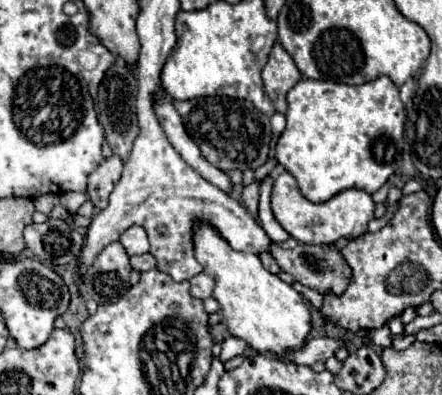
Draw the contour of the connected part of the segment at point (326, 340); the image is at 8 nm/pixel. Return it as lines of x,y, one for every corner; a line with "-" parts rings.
320,337
320,339
308,339
302,351
288,353
286,361
294,361
296,365
308,365
312,367
318,361
330,359
340,347
346,347
346,341
332,339
332,337

